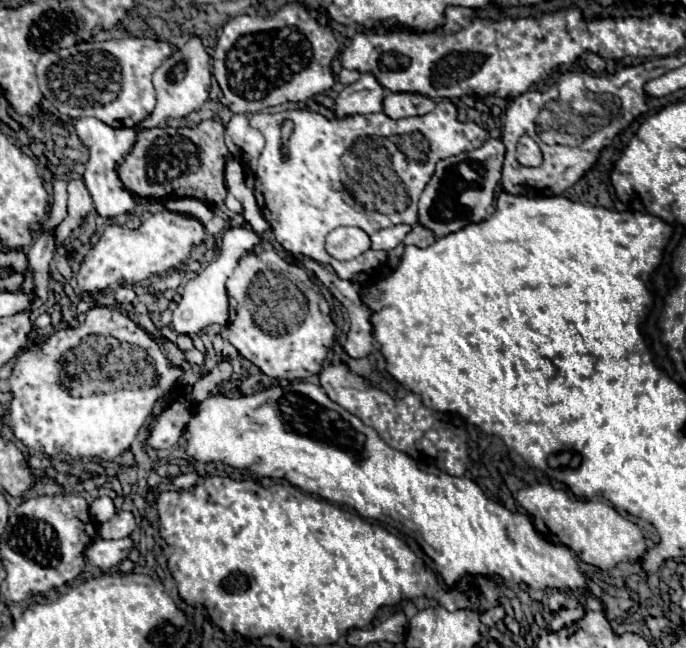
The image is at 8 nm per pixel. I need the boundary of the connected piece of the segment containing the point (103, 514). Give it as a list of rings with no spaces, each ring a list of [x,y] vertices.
[[[104,496],[104,498],[98,498],[98,500],[94,500],[94,502],[92,502],[90,512],[92,512],[92,516],[102,524],[102,522],[112,520],[112,516],[116,514],[116,508],[114,508],[112,500]]]

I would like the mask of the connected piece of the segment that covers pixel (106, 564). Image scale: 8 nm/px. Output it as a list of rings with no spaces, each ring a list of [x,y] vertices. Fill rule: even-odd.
[[[96,538],[88,550],[86,550],[86,558],[102,568],[108,570],[112,566],[118,566],[122,560],[128,558],[130,550],[132,550],[132,540],[130,538],[122,538],[122,540],[104,540],[104,538]]]

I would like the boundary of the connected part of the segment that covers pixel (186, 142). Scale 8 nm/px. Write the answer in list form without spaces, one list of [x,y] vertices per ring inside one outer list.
[[[206,120],[198,128],[140,128],[134,148],[118,166],[118,176],[138,198],[190,196],[210,206],[218,206],[228,194],[224,184],[226,158],[228,148],[224,144],[224,126],[220,122]]]

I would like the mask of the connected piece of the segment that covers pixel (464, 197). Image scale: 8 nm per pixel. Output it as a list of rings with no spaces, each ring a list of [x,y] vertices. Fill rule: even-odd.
[[[490,138],[480,148],[450,156],[436,164],[436,172],[420,196],[418,204],[418,224],[432,230],[436,238],[458,232],[470,222],[482,222],[488,218],[488,208],[494,202],[494,192],[500,182],[502,162],[506,148],[500,140]],[[430,186],[434,196],[430,196]]]

